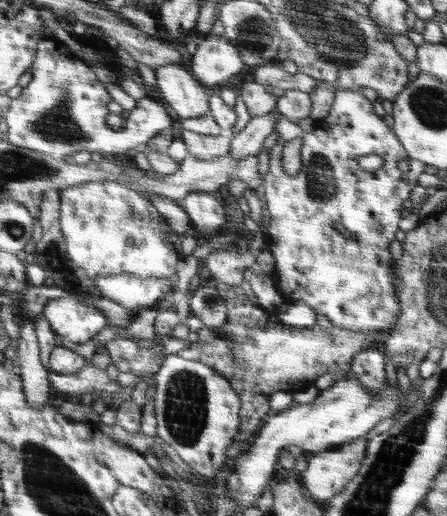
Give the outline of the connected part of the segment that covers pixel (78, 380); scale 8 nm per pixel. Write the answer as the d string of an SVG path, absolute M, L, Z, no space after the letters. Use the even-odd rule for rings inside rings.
M88 363L79 372L73 374L48 371L48 379L55 393L62 391L67 394L82 394L93 389L104 389L114 399L118 399L117 394L122 393L122 386L118 380L112 380L106 370Z

